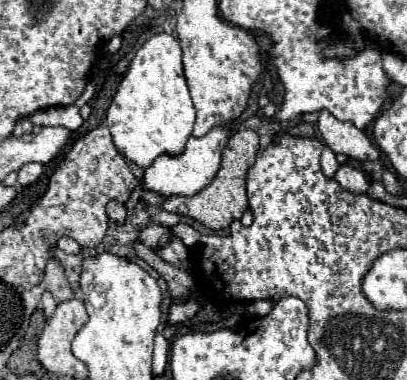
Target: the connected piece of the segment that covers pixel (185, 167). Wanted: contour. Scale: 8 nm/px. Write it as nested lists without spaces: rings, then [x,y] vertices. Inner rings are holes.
[[[235,125],[231,127],[215,127],[211,129],[205,137],[189,137],[183,153],[179,155],[159,155],[145,171],[143,171],[143,179],[141,179],[141,187],[145,191],[155,191],[163,197],[171,197],[171,195],[197,195],[201,189],[205,189],[211,179],[215,177],[215,173],[219,171],[219,163],[221,163],[221,151],[229,139],[229,133],[235,131]]]

